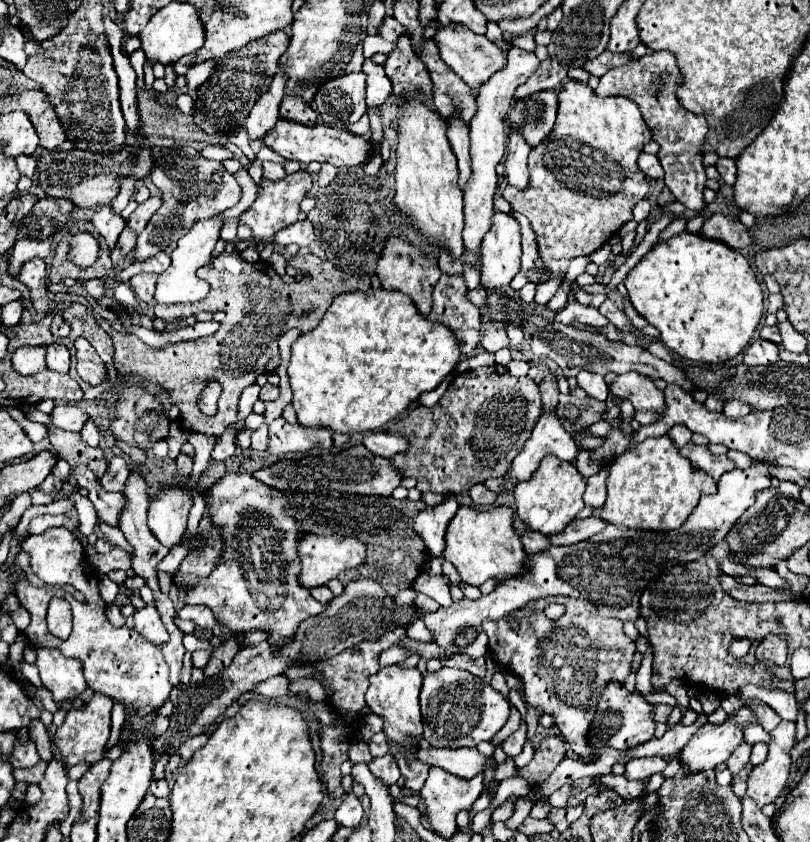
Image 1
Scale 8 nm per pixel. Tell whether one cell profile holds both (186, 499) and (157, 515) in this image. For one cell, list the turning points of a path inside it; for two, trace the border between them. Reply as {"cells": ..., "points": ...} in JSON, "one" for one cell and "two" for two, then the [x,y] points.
{"cells":"one","points":[[171,504]]}

